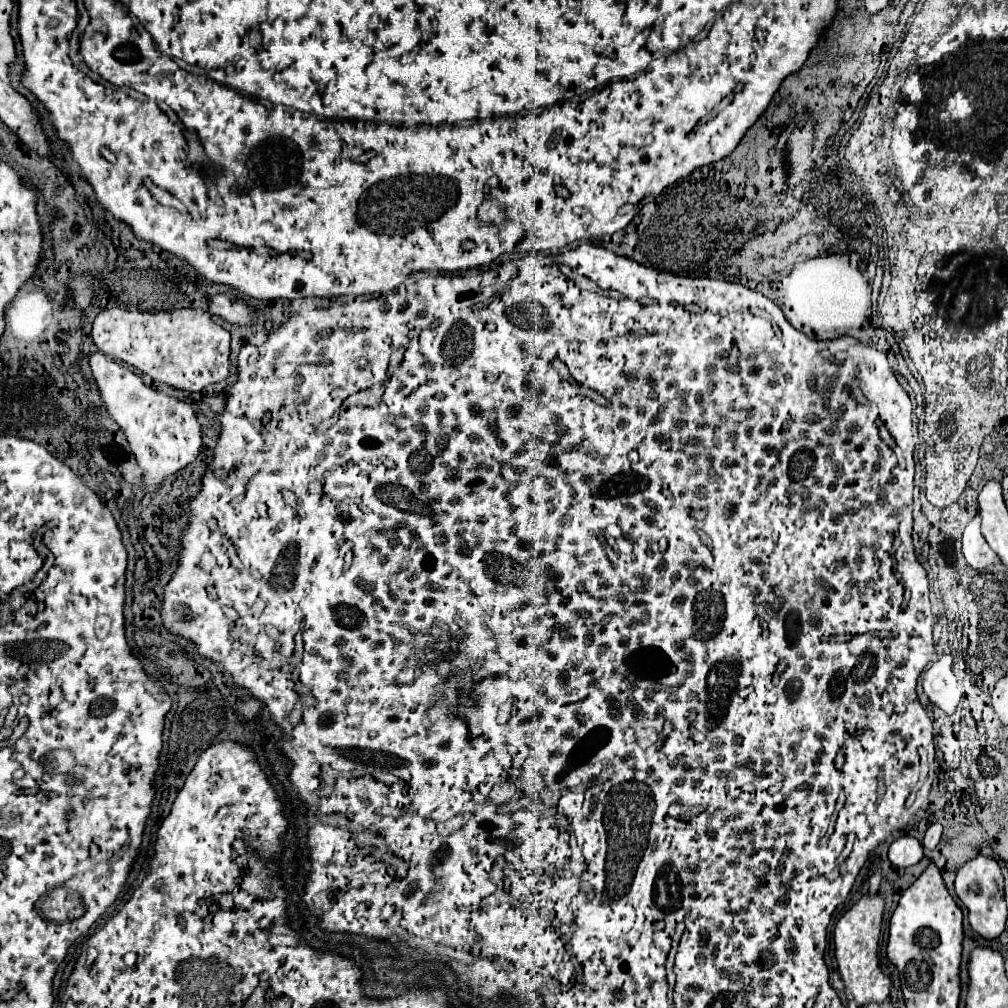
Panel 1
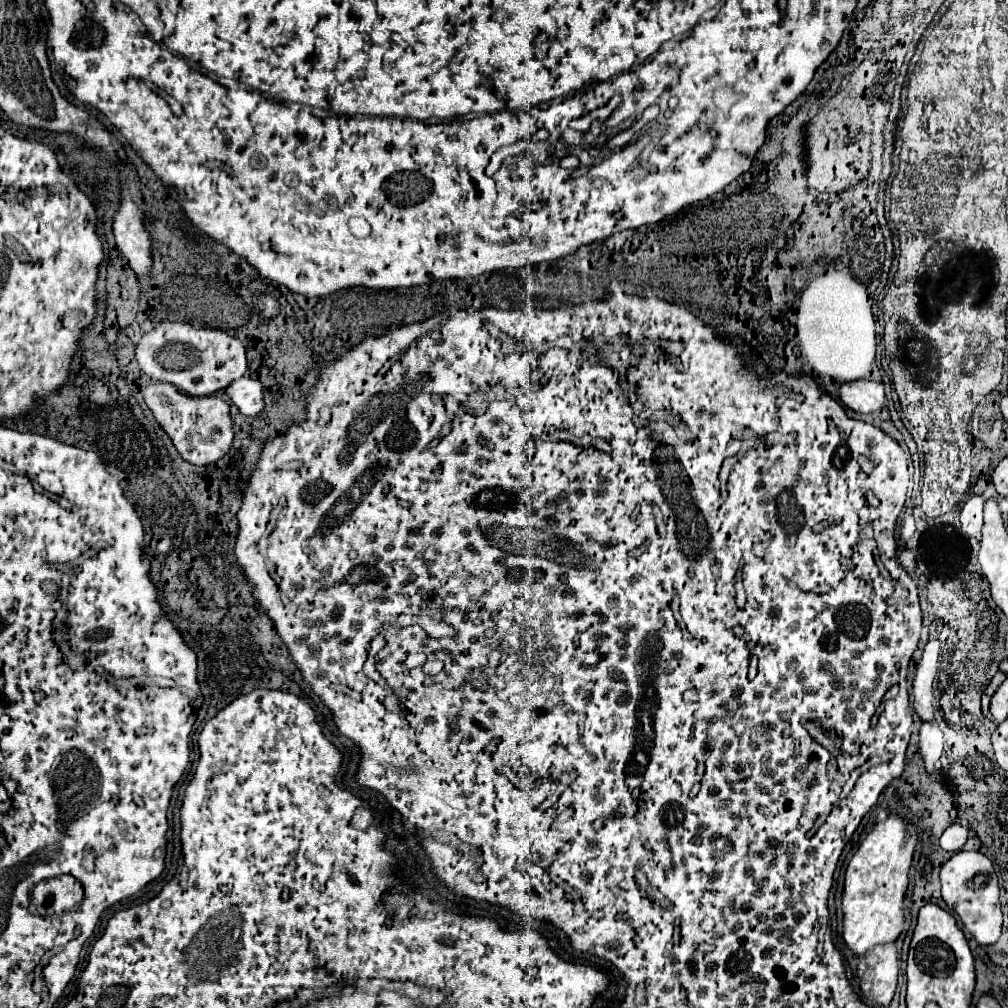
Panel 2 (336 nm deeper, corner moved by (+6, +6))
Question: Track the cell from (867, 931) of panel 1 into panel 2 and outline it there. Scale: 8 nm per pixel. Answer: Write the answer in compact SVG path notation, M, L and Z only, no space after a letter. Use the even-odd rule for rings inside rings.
M897 815L873 827L849 861L843 887L843 939L855 957L871 947L897 941L903 931L903 897L909 885L909 867L915 853L917 833Z

